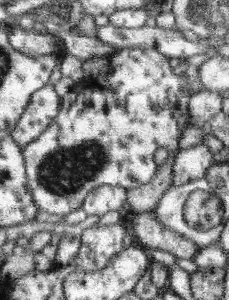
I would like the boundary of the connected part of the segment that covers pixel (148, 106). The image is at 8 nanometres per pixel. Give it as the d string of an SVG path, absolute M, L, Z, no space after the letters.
M144 46L134 48L118 47L109 58L112 72L107 75L106 84L104 84L104 86L98 86L98 89L83 89L82 91L80 91L81 84L79 82L73 85L72 90L64 95L61 100L59 116L35 142L23 148L25 163L27 164L28 184L30 184L30 189L32 189L32 194L34 194L32 197L34 197L36 205L45 213L66 215L70 214L70 212L74 212L74 210L78 210L78 208L82 208L87 196L92 193L92 190L98 188L98 186L122 186L126 189L130 189L152 182L152 179L160 170L160 166L158 166L158 162L156 162L156 152L158 152L160 148L164 148L167 155L179 153L181 151L180 140L182 140L182 134L184 134L184 130L188 128L188 124L193 122L189 110L191 99L198 92L204 90L204 87L201 87L195 75L192 75L190 80L185 82L183 76L178 76L178 74L174 72L172 62L170 62L168 56L163 56L158 50L144 48Z

